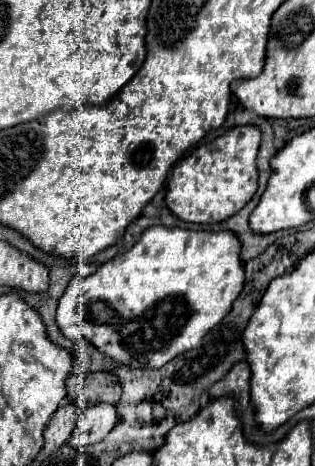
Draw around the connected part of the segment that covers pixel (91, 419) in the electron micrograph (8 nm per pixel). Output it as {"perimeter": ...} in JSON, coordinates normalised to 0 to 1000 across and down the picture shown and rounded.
{"perimeter":[[[302,867],[276,871],[251,897],[225,936],[225,953],[238,961],[270,961],[283,953],[321,948],[371,906],[371,876],[352,867]]]}

